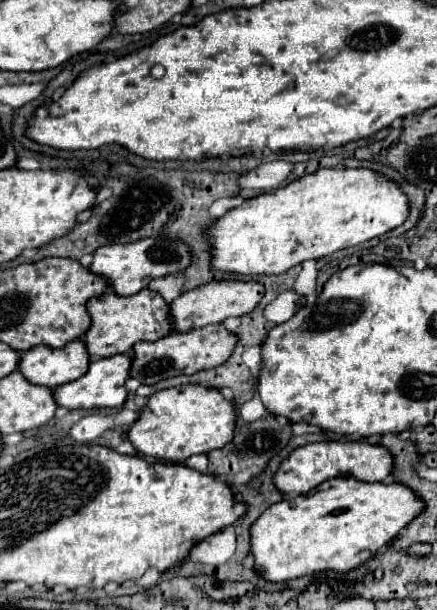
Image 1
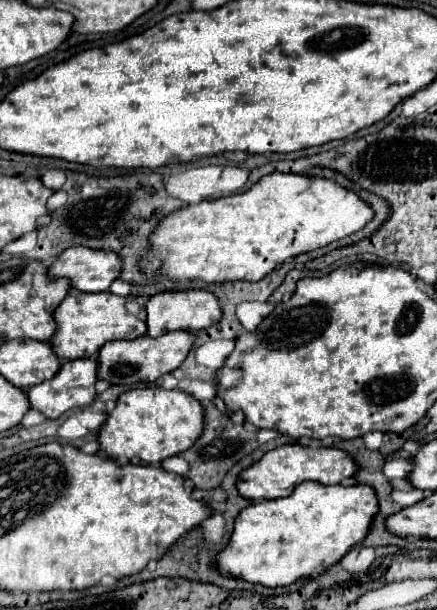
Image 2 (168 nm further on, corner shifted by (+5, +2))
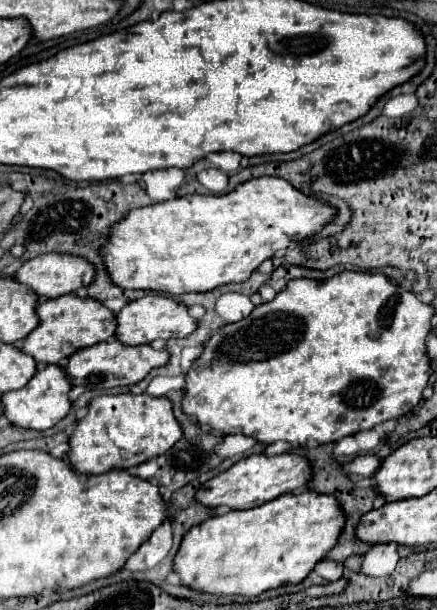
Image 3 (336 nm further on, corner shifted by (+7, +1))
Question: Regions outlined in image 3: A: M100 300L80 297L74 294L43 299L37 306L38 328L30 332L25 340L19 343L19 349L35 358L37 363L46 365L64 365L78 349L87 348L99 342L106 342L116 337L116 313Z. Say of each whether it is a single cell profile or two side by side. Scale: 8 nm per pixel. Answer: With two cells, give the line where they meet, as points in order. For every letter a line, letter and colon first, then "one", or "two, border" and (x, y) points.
A: one

